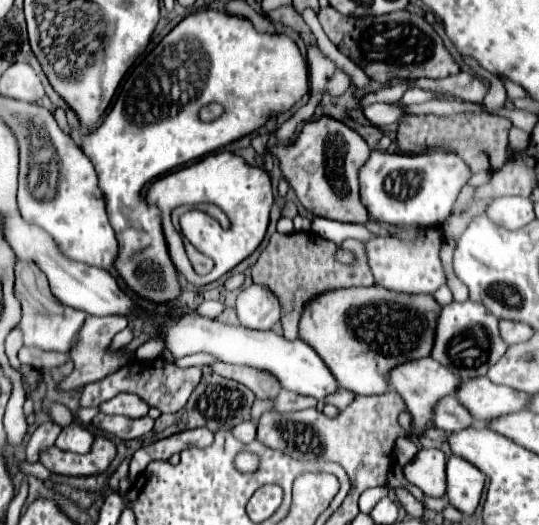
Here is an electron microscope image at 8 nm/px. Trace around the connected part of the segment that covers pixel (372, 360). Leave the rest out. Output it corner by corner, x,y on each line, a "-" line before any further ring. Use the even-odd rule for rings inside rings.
378,285
366,289
338,289
328,291
306,305
300,319
300,339
320,355
326,367
330,367
338,387
348,389
354,395
380,395
392,389
390,381
386,379
386,375
390,375
390,369
400,363
430,357
440,311
442,307
432,295
406,295

